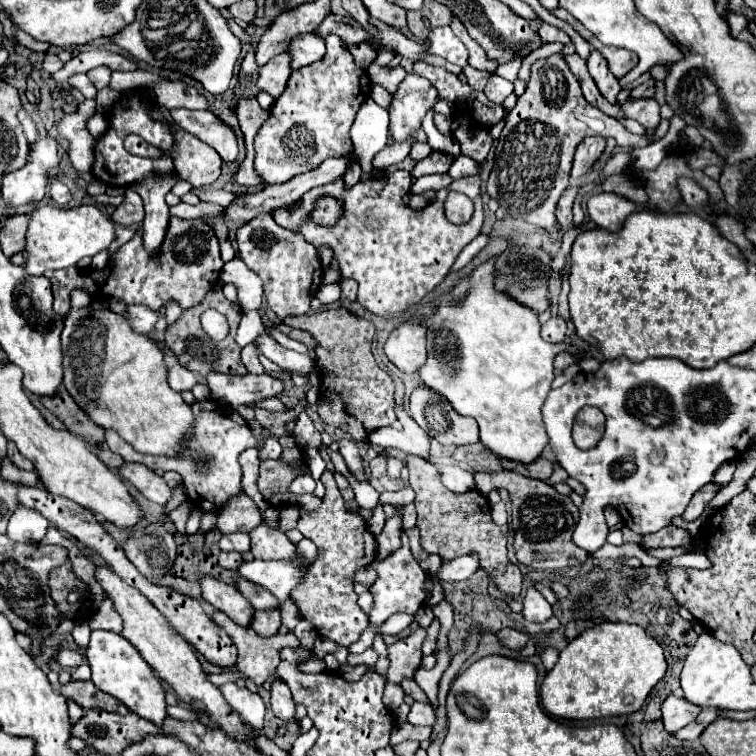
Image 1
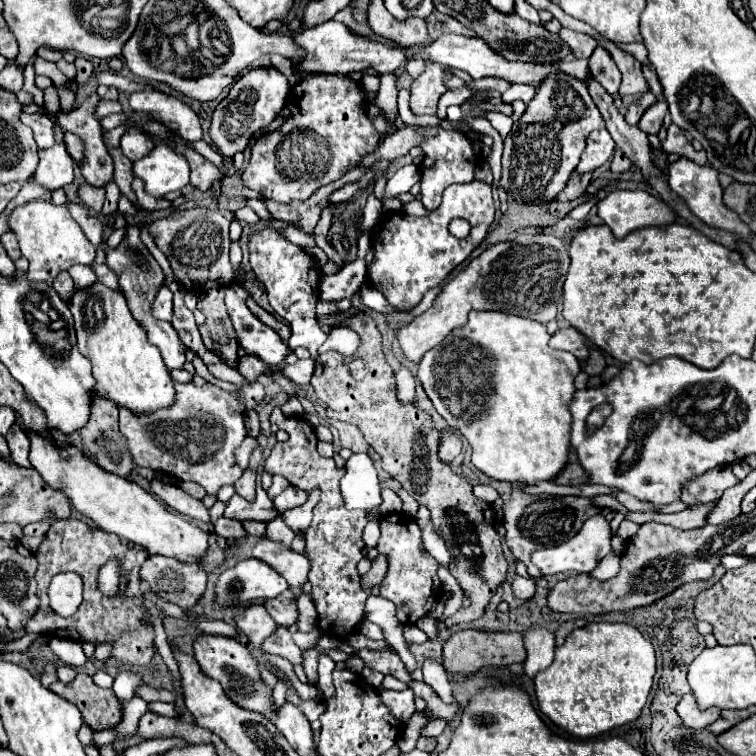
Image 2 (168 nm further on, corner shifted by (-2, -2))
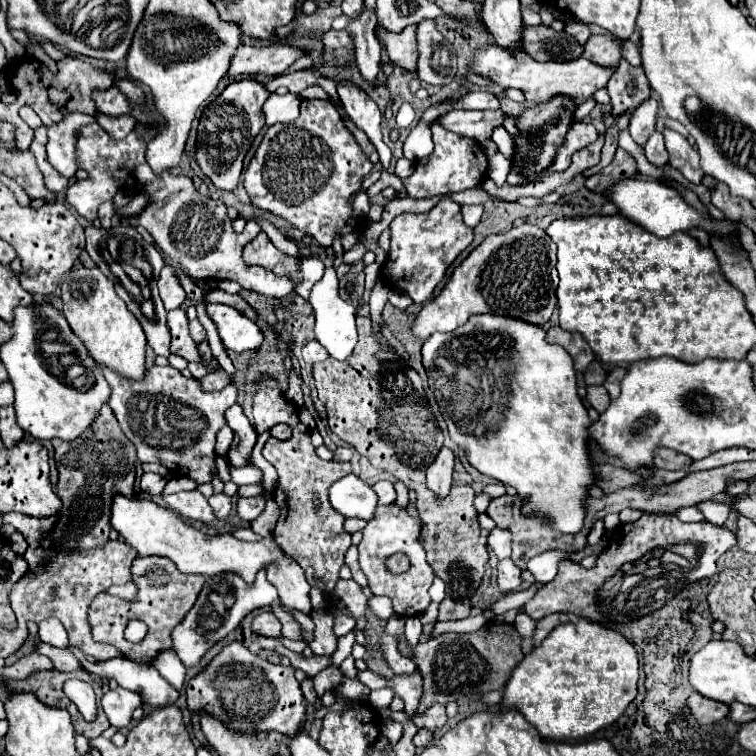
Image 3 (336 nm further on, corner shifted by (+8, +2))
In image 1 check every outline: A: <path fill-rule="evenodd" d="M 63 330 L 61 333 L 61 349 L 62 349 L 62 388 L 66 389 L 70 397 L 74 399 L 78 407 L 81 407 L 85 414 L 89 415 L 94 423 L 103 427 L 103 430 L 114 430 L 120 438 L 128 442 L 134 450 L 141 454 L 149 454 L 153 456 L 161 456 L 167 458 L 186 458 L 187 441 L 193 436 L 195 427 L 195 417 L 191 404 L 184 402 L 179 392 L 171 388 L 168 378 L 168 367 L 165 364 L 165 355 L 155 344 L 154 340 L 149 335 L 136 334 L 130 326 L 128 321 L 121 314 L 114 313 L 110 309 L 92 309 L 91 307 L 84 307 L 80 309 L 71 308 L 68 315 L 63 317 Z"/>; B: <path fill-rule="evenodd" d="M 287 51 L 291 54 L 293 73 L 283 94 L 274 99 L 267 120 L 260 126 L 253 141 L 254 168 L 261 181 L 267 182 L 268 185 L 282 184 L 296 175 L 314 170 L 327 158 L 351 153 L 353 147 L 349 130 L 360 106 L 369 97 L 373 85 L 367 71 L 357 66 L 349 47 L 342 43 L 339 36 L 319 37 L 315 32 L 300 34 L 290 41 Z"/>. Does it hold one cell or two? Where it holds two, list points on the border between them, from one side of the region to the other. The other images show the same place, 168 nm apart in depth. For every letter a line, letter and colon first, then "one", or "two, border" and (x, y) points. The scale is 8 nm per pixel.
A: one
B: two, border (325, 37), (323, 39), (325, 48), (323, 56), (293, 71)

